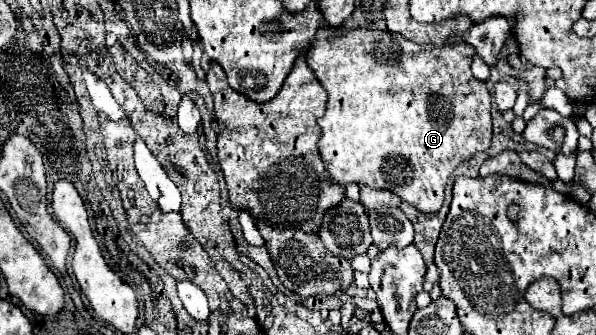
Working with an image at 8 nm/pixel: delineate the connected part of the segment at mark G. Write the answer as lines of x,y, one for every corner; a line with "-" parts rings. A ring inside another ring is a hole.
320,28
306,60
328,92
326,114
318,120
322,128
318,148
330,176
344,186
356,182
388,188
420,212
438,212
446,182
456,166
472,154
488,150
492,140
490,92
486,84
472,76
472,56
474,48
470,44
430,46
384,30
340,32
338,28

